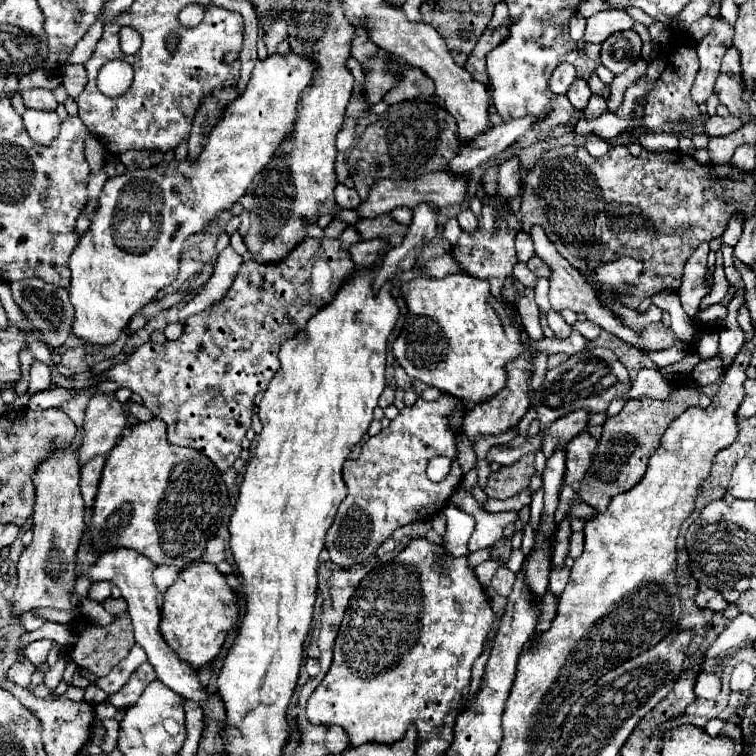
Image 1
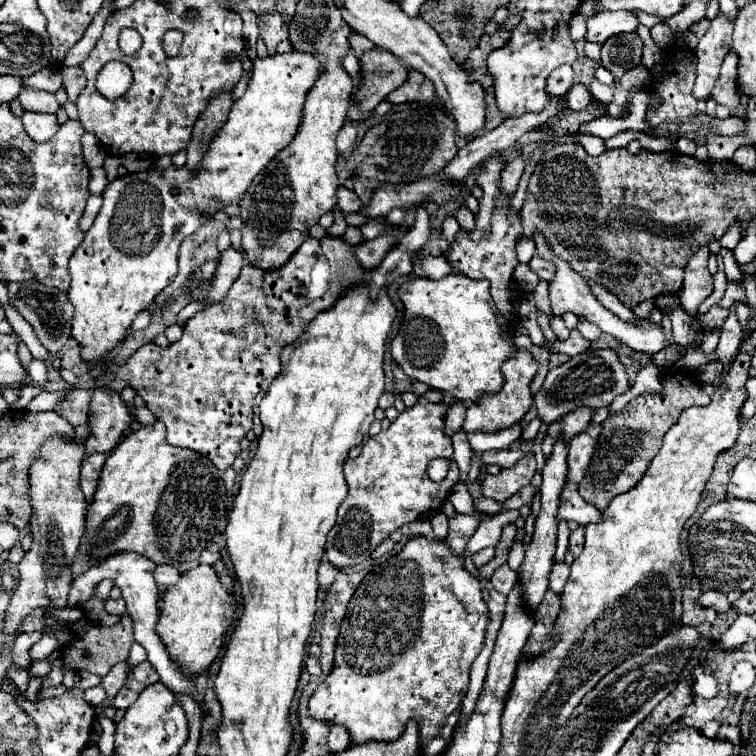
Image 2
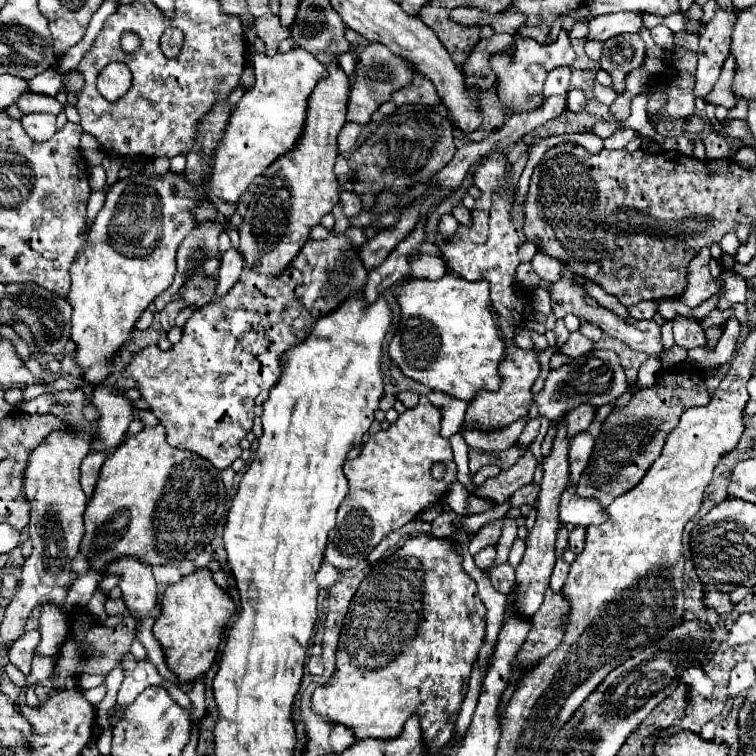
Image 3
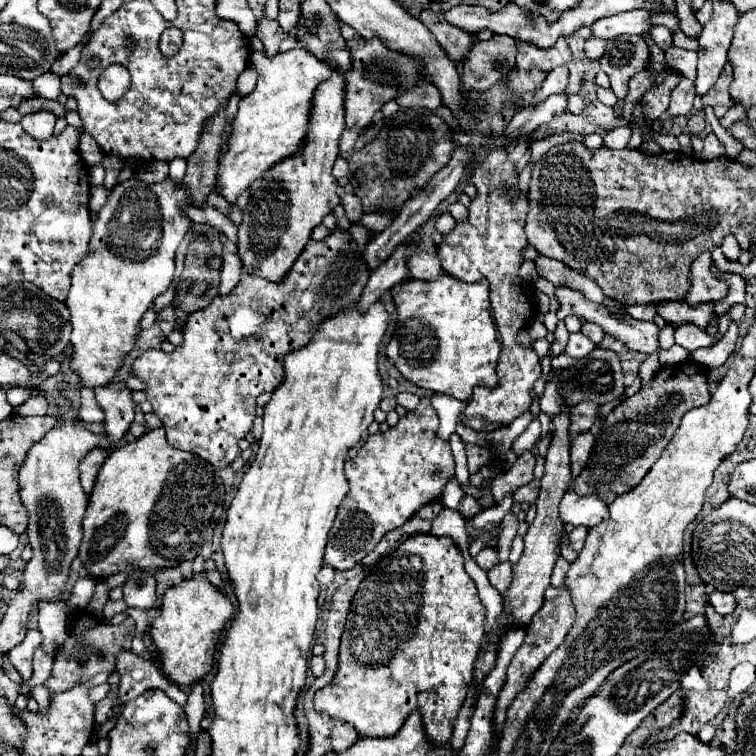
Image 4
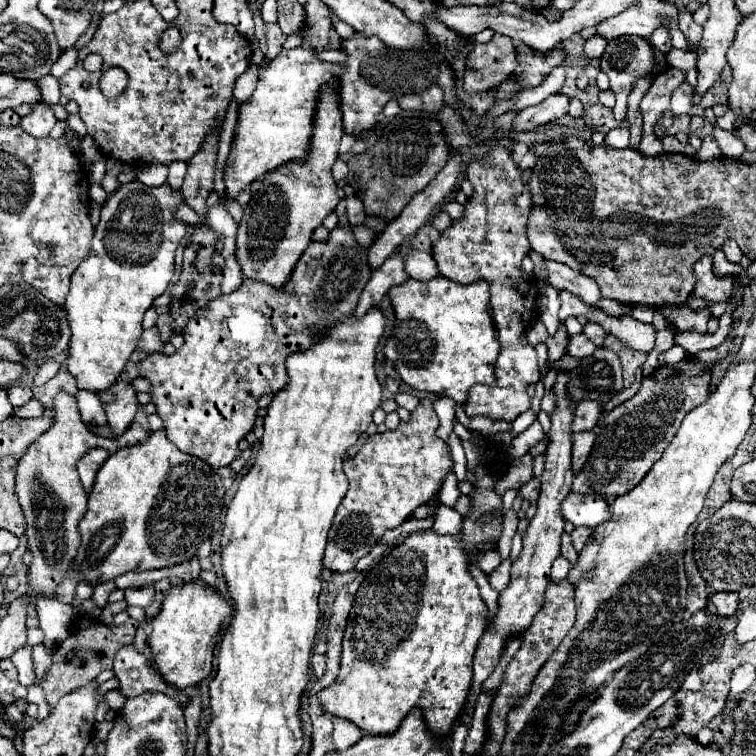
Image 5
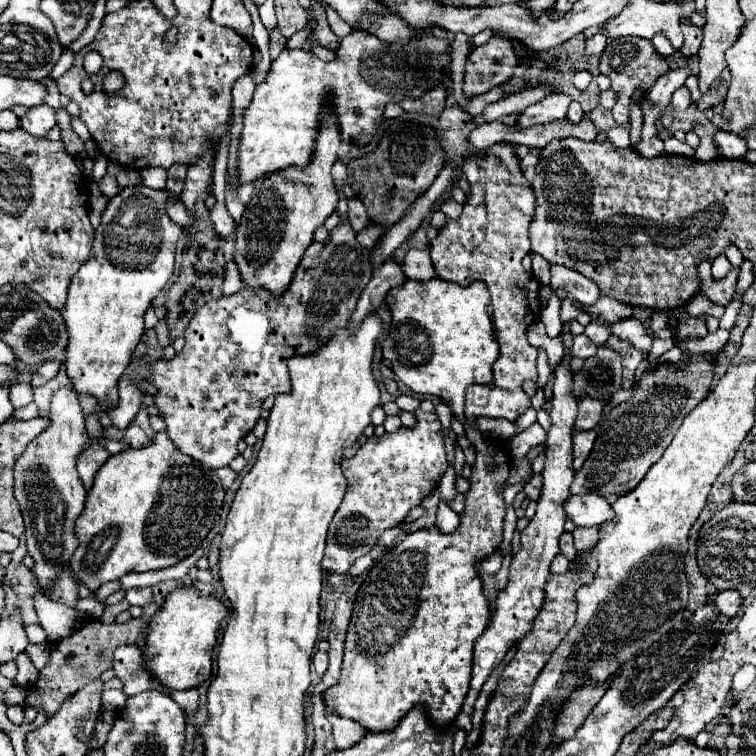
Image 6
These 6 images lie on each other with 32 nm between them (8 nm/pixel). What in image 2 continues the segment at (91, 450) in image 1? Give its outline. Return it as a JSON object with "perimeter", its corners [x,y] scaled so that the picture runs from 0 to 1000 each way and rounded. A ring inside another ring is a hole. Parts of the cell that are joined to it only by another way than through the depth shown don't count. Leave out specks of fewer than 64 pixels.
{"perimeter":[[[127,513],[124,524],[119,529],[119,540],[116,540],[116,577],[111,582],[111,606],[130,601],[130,598],[146,601],[153,593],[153,587],[159,585],[159,579],[164,577],[164,571],[169,569],[172,558],[175,558],[172,542],[159,529],[156,519],[146,519],[140,513]]]}

